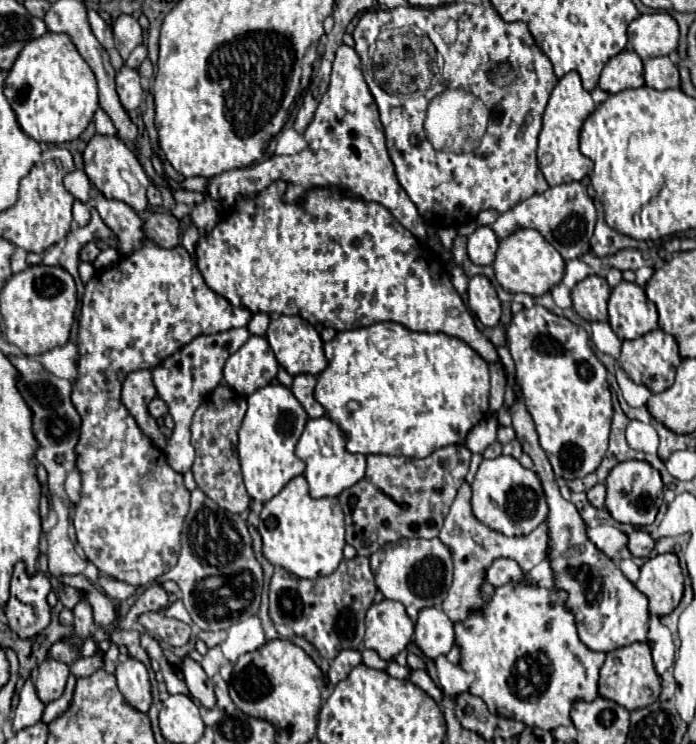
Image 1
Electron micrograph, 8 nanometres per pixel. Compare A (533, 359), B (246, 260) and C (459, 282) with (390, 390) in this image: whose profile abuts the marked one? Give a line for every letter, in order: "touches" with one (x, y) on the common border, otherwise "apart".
A: apart
B: touches (422, 331)
C: apart

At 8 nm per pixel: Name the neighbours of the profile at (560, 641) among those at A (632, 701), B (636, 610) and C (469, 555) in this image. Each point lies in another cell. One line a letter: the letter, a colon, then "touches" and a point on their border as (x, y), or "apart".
A: touches (599, 674)
B: touches (576, 622)
C: touches (471, 612)

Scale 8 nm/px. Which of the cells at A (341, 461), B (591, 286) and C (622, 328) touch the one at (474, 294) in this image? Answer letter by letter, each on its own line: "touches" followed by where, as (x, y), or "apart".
A: apart
B: apart
C: apart

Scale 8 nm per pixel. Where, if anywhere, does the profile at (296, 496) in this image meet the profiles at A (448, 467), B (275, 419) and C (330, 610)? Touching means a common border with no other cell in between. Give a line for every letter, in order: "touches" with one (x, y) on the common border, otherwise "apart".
A: touches (343, 518)
B: touches (283, 487)
C: touches (308, 578)

